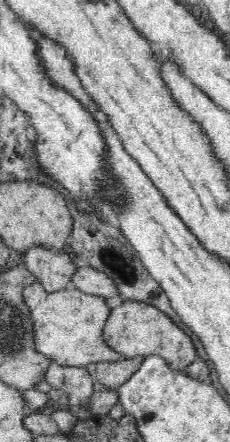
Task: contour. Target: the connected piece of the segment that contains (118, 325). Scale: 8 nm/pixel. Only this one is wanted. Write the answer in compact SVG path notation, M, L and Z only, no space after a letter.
M124 301L120 306L109 310L101 335L106 345L123 357L159 356L170 369L186 371L197 359L197 350L192 339L172 322L168 314L146 302Z

